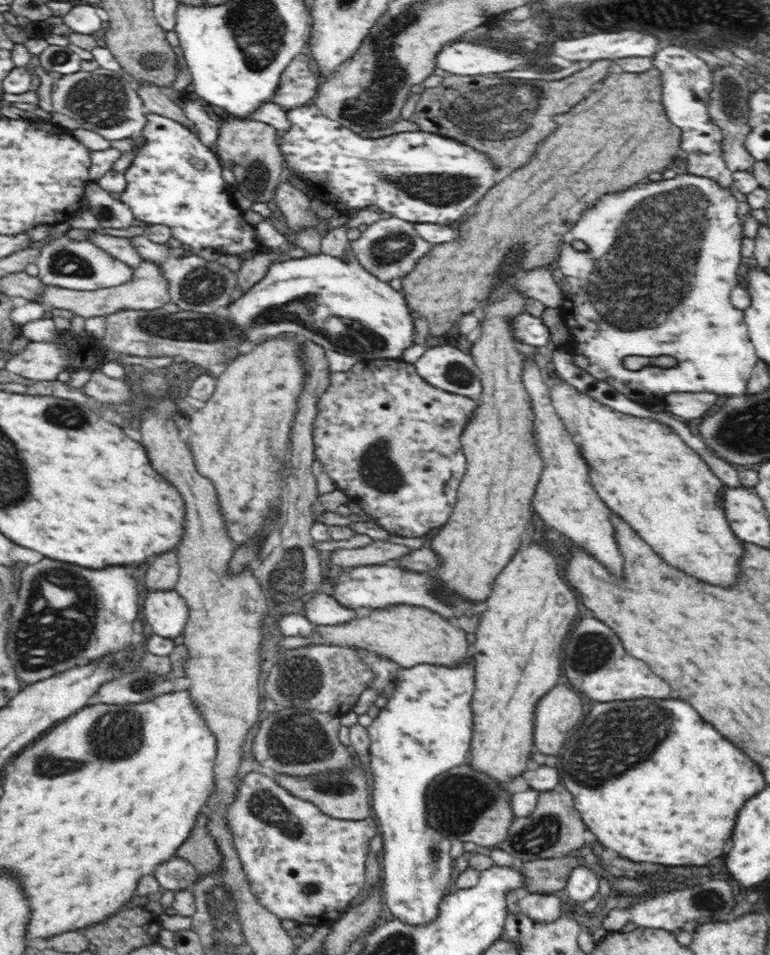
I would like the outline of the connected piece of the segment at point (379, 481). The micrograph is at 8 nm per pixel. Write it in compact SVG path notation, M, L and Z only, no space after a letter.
M382 359L376 361L360 361L357 362L350 372L330 374L331 383L324 394L318 398L318 414L314 420L313 428L313 445L316 459L323 466L323 471L333 480L335 486L342 490L345 495L356 503L364 512L373 518L373 521L384 528L387 535L395 535L406 538L420 538L434 530L440 528L448 522L450 514L454 510L457 502L456 492L464 474L466 472L467 461L463 454L462 443L460 442L460 434L464 432L466 422L472 418L472 414L476 412L476 398L468 398L458 394L451 394L444 390L440 390L431 386L430 383L424 381L418 376L418 371L414 367L414 363L408 364L406 361L396 359Z

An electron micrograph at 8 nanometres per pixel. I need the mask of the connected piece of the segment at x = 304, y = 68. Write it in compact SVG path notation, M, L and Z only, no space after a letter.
M298 55L282 72L272 101L284 111L310 104L321 80L312 56Z

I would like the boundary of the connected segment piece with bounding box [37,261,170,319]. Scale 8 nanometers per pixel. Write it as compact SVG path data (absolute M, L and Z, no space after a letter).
M142 261L136 268L132 280L120 284L115 288L101 288L91 291L70 290L58 286L45 285L39 294L37 302L49 305L53 308L70 310L73 314L83 316L85 319L92 316L106 316L114 314L118 310L154 310L170 302L170 291L168 281L162 275L162 271L150 261Z

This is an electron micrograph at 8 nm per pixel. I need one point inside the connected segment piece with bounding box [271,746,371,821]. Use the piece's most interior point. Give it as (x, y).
(345, 794)

